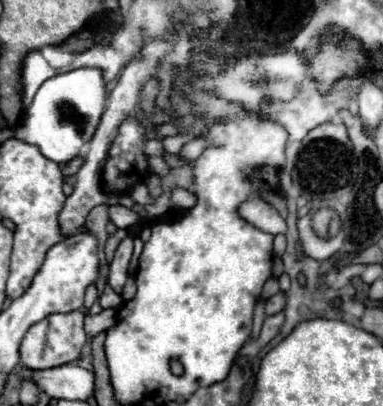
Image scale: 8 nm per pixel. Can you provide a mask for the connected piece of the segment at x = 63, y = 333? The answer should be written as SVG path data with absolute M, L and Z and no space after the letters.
M72 310L66 314L50 314L26 332L26 336L20 344L20 362L24 368L30 368L30 370L56 368L56 366L76 360L80 356L86 340L88 340L88 336L84 332L82 310Z

